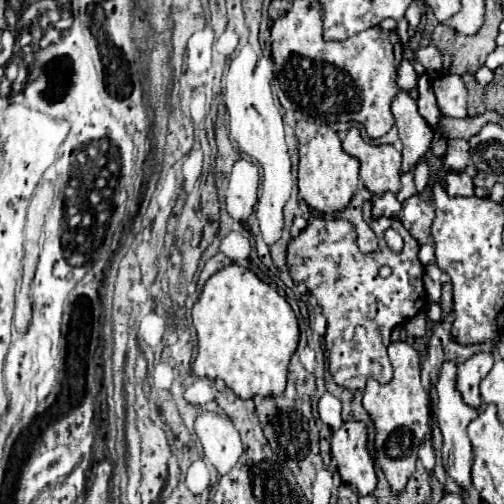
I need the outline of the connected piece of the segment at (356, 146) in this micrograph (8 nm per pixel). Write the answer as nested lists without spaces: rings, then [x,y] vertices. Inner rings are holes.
[[[351,128],[343,140],[343,152],[355,156],[361,162],[361,182],[373,196],[399,192],[401,152],[395,150],[391,144],[367,144],[361,138],[359,130]]]

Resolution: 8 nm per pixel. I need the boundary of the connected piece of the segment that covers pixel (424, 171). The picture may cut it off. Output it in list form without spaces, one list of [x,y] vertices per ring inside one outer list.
[[[421,160],[415,170],[413,170],[413,178],[415,178],[415,188],[417,188],[417,194],[421,194],[429,182],[429,162],[427,160]]]

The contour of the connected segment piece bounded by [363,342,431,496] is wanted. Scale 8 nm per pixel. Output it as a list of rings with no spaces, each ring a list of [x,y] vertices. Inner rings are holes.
[[[405,342],[389,344],[389,360],[393,364],[393,380],[389,384],[367,382],[363,390],[363,408],[375,426],[375,462],[385,472],[391,484],[391,494],[399,496],[405,490],[409,476],[415,472],[417,452],[423,444],[431,420],[429,396],[419,378],[419,354]]]

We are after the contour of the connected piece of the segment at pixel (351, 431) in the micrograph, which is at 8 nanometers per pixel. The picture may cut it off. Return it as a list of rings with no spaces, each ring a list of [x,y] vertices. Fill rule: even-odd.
[[[345,422],[331,438],[331,458],[345,484],[357,488],[361,496],[375,490],[377,476],[367,452],[367,426],[363,422]]]

